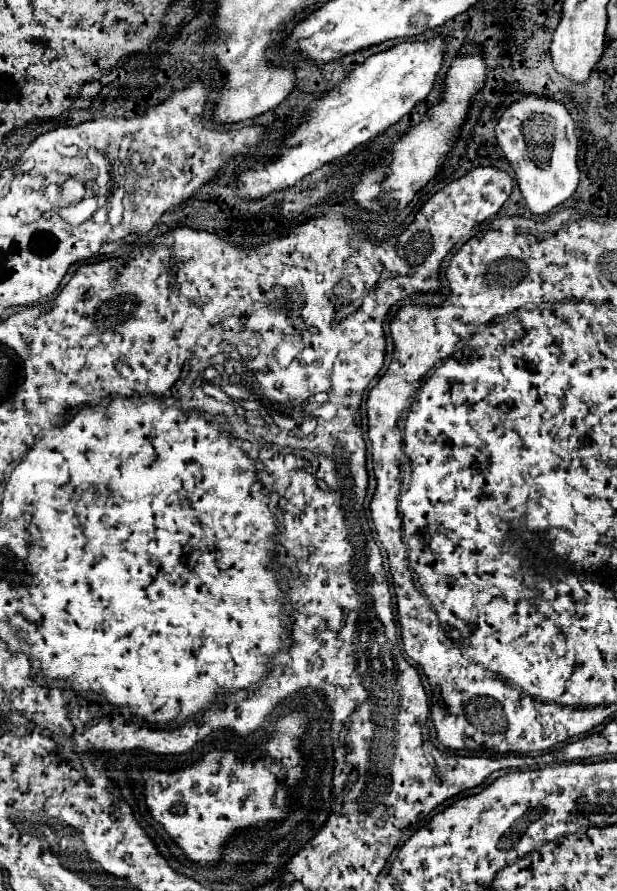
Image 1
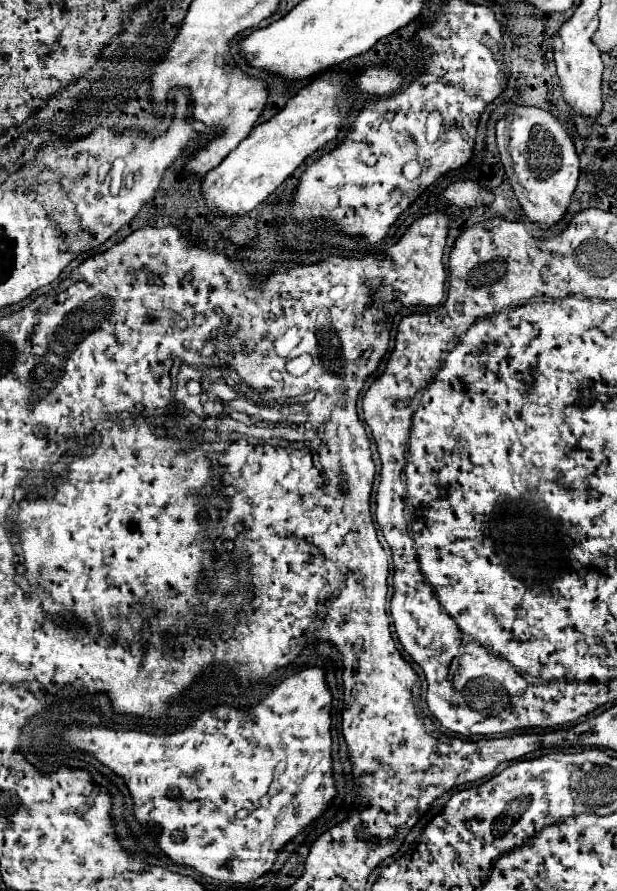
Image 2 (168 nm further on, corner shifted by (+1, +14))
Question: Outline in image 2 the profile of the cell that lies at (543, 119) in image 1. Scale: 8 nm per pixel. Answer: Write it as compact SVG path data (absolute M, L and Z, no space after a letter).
M513 106L497 122L497 146L505 174L525 214L541 228L557 224L569 206L579 178L579 156L563 120L537 106Z

